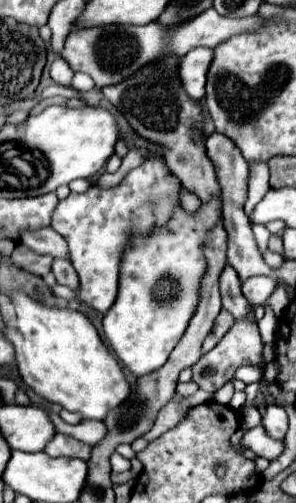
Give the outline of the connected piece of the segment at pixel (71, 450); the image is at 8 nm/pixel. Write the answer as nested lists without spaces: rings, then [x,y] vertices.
[[[57,433],[51,445],[47,445],[45,453],[51,457],[77,457],[77,459],[87,461],[91,455],[91,445],[85,445],[73,437]]]

